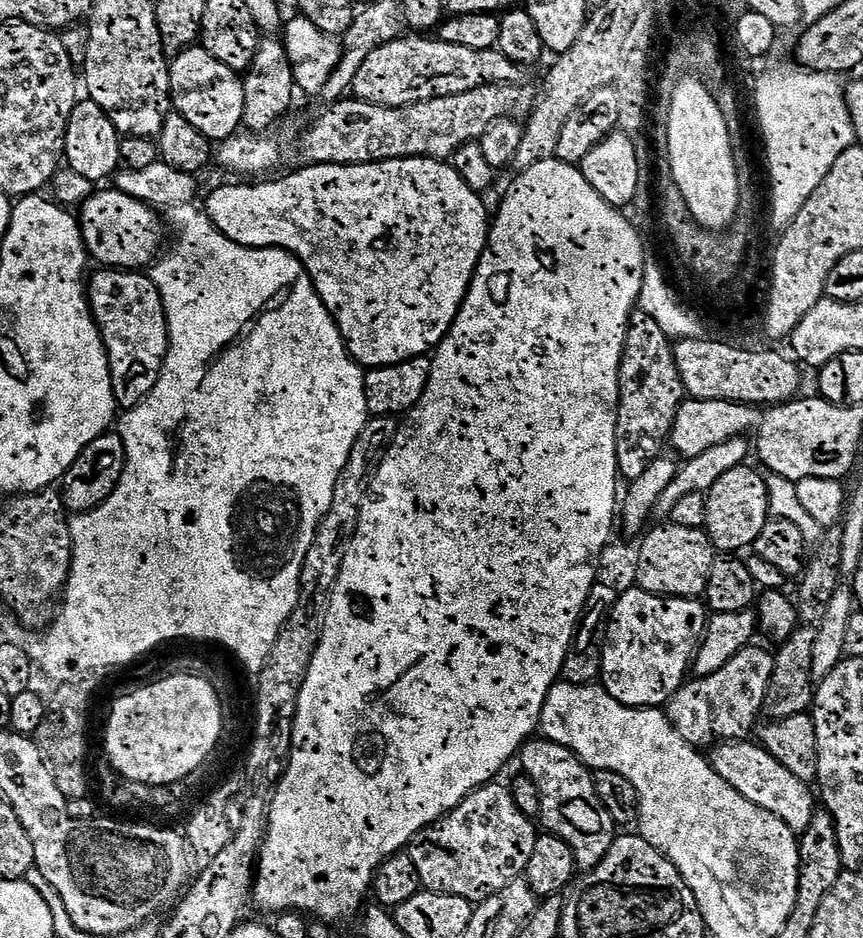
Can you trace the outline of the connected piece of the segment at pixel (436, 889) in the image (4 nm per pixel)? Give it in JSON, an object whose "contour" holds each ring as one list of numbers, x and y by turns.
{"contour":[[490,782,477,788,459,806,422,830,409,843,408,855,413,873,415,877,418,876,419,885,425,891,460,897,468,903,477,904,525,873,530,855,534,852,536,831,530,823,525,822,511,792,496,783]]}

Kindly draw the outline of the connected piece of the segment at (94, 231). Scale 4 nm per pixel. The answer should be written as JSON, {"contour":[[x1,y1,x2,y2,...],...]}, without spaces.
{"contour":[[93,191,79,205,80,238,89,257,108,270,144,270,157,259,160,248,160,220,151,207,122,192]]}

